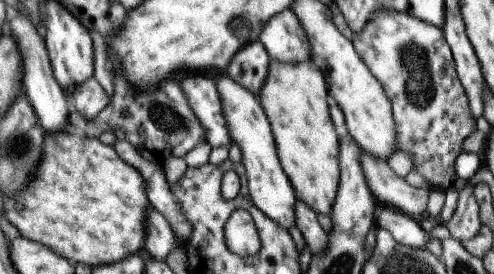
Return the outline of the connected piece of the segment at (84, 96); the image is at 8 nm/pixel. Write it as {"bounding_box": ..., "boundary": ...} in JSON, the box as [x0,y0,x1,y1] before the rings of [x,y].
{"bounding_box":[68,76,110,120],"boundary":[[[93,76],[75,87],[68,98],[69,107],[79,112],[84,120],[93,120],[109,102],[110,97]]]}

